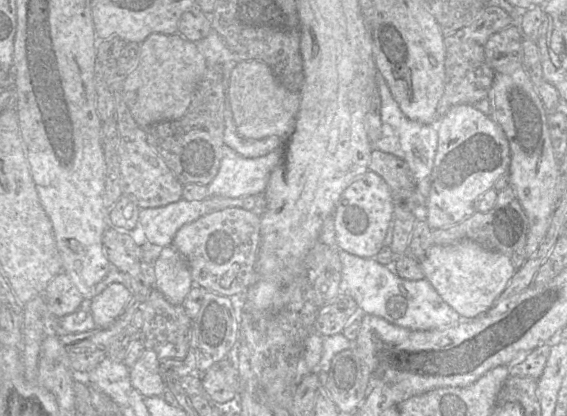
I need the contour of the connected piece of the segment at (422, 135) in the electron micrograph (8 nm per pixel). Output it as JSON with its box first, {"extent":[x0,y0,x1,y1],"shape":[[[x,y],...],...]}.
{"extent":[372,70,438,208],"shape":[[[378,70],[376,75],[376,84],[381,98],[382,132],[379,140],[372,142],[373,150],[378,149],[383,152],[393,154],[407,163],[414,178],[415,192],[418,195],[418,203],[420,208],[424,208],[429,194],[430,176],[437,150],[438,132],[436,124],[422,124],[407,118],[392,97],[385,79]]]}

